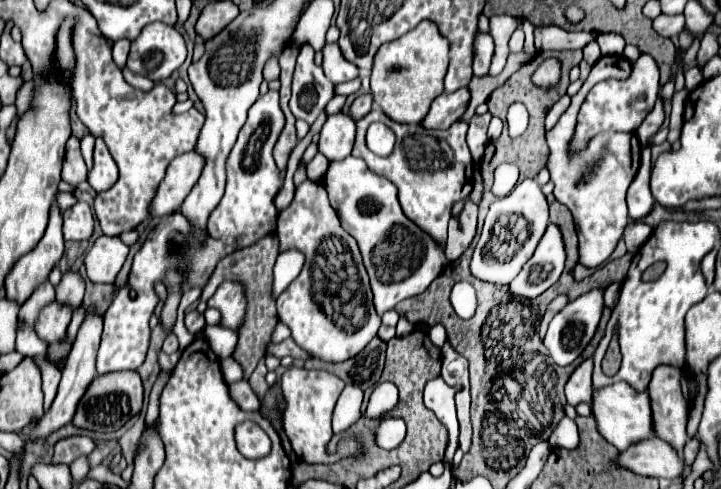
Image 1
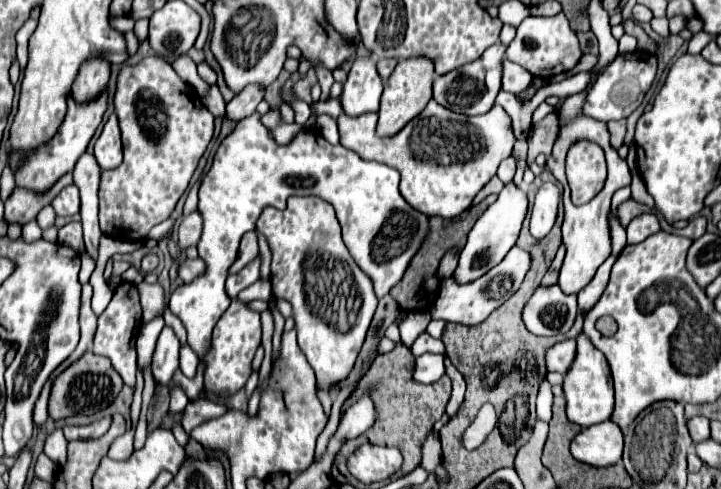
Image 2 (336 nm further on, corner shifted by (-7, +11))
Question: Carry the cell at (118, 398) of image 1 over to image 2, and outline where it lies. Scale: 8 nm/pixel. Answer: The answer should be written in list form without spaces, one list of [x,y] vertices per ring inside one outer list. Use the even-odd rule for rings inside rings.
[[[88,351],[84,357],[80,357],[80,361],[72,363],[52,385],[52,395],[50,395],[50,417],[52,419],[66,419],[72,415],[94,415],[102,409],[106,409],[108,405],[112,405],[112,401],[118,397],[118,393],[122,391],[124,381],[122,377],[116,373],[116,369],[112,369],[112,363],[104,357],[94,355],[92,351]]]

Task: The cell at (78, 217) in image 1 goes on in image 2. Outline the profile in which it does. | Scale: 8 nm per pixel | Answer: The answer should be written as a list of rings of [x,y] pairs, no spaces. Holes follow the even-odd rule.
[[[70,185],[70,187],[62,189],[62,191],[54,197],[52,207],[54,207],[56,215],[60,215],[60,217],[78,215],[78,211],[80,211],[80,197],[78,197],[76,185]]]

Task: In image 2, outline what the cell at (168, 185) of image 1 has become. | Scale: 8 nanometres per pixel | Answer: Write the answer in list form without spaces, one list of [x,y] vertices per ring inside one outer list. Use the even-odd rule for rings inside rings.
[[[248,85],[226,105],[226,117],[230,121],[242,121],[244,117],[250,117],[256,111],[262,97],[264,89],[260,89],[258,85]]]

